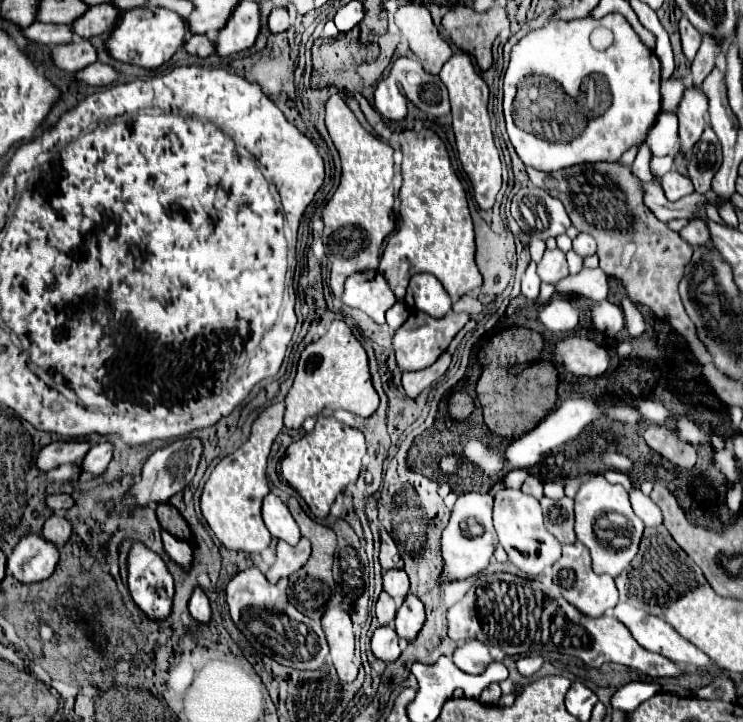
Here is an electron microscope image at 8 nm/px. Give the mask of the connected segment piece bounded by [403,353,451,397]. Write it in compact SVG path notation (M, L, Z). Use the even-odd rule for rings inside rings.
M443 353L429 369L421 369L415 373L403 373L403 389L409 397L417 397L425 387L429 387L433 381L437 381L449 367L451 355Z

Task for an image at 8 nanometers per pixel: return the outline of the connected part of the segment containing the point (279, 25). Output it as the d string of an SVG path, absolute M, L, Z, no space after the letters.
M275 7L269 15L269 31L271 33L281 33L291 27L293 13L287 7Z

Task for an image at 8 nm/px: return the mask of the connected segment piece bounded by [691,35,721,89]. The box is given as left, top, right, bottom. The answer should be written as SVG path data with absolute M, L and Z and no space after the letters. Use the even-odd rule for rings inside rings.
M707 35L707 39L703 39L693 63L691 63L691 73L693 73L693 87L701 87L703 79L709 75L709 71L715 67L715 57L719 53L719 41L711 39Z

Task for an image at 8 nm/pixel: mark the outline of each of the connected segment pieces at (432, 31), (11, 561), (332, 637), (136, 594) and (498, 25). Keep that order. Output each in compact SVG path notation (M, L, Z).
M403 5L395 13L395 25L409 41L409 47L417 55L423 69L431 75L437 75L453 51L449 43L439 37L429 11L423 5Z
M25 535L7 559L7 571L21 583L47 579L59 563L59 547L45 543L41 535Z
M327 607L321 623L327 635L337 675L341 683L351 683L357 677L357 665L353 663L353 649L355 649L353 623L341 607Z
M133 541L129 557L127 557L127 573L129 573L129 593L137 607L151 619L165 619L171 613L173 599L173 577L165 565L165 561L145 547L141 541Z
M453 7L441 19L443 27L453 35L453 43L475 57L481 71L491 67L491 45L501 29L509 27L507 13L493 7L485 13L475 13L471 7Z

